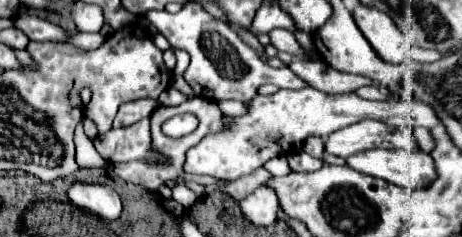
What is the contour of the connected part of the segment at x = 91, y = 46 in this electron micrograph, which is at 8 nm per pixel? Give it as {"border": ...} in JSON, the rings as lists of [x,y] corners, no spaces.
{"border":[[[78,32],[76,36],[72,36],[70,40],[64,40],[64,42],[70,42],[72,46],[78,46],[80,50],[96,50],[96,48],[104,42],[104,36],[102,36],[102,34]]]}

